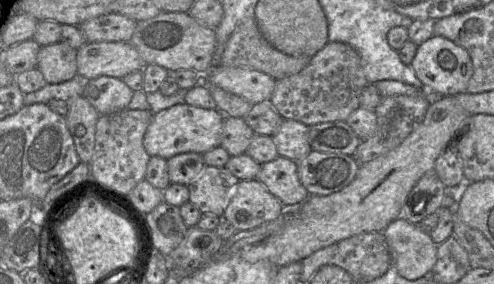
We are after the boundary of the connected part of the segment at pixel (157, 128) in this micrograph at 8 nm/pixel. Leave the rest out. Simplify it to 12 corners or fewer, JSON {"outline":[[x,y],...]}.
{"outline":[[186,103],[153,114],[150,157],[203,154],[220,146],[217,108]]}

